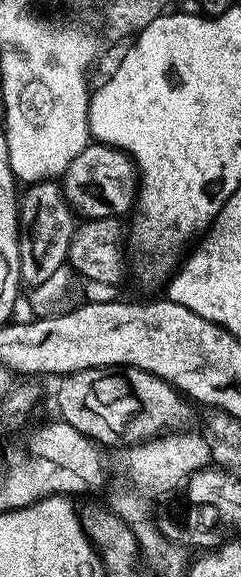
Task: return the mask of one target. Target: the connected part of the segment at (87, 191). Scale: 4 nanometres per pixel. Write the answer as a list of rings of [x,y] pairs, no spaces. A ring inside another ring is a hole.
[[[90,142],[70,162],[59,183],[74,213],[90,220],[108,220],[121,218],[125,211],[130,211],[135,202],[139,181],[135,165],[126,152],[109,144]]]

